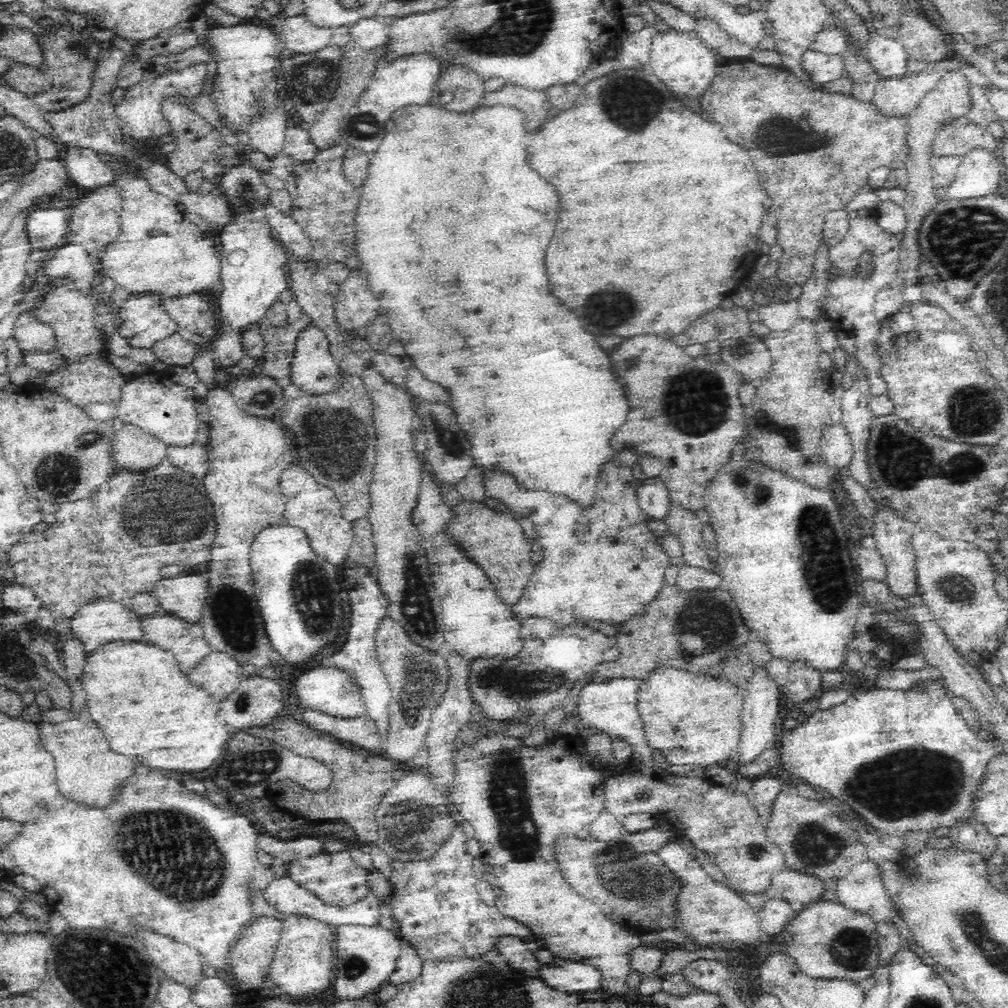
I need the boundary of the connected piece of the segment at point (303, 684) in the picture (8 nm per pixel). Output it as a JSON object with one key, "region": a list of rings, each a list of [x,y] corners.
{"region":[[[303,667],[294,680],[293,690],[294,694],[298,695],[300,708],[311,708],[339,717],[363,717],[358,689],[354,687],[354,682],[351,682],[338,668]]]}

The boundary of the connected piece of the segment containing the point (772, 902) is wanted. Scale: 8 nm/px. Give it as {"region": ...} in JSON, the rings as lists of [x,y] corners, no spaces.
{"region":[[[771,896],[758,914],[761,930],[768,935],[782,933],[783,928],[797,915],[798,911],[799,909],[786,897]]]}

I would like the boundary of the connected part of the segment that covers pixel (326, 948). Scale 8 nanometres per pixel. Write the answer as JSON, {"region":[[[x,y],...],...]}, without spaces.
{"region":[[[289,914],[283,918],[283,933],[278,941],[273,959],[267,966],[267,982],[282,997],[313,999],[326,994],[334,984],[336,956],[332,944],[335,940],[333,926],[310,917]]]}

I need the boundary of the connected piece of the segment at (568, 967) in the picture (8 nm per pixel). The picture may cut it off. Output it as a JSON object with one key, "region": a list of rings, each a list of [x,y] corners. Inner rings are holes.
{"region":[[[566,957],[542,965],[539,975],[552,987],[565,991],[600,993],[605,990],[604,975],[596,965]]]}

